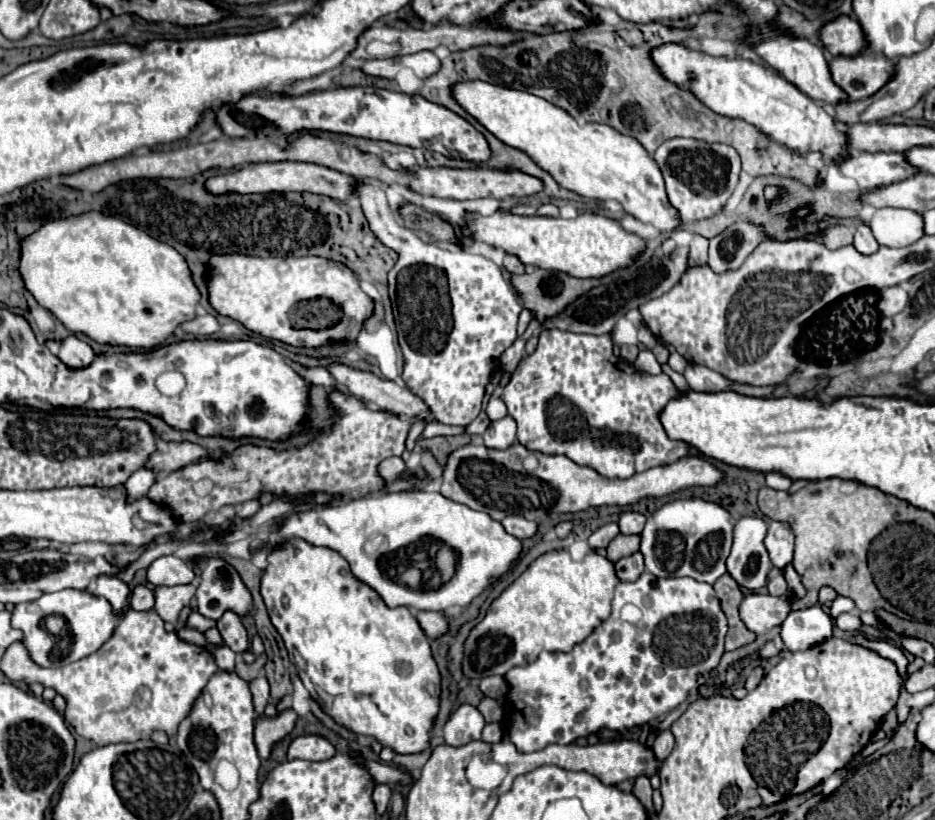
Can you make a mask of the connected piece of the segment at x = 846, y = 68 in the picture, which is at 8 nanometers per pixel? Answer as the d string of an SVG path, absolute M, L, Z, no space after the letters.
M858 54L858 56L836 56L832 62L830 62L830 74L832 74L832 80L836 82L836 86L840 86L846 96L850 100L862 100L862 98L868 98L872 96L876 90L880 90L888 78L892 76L894 72L894 62L880 56L880 54Z

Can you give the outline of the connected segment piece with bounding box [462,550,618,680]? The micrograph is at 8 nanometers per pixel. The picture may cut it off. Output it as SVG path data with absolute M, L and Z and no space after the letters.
M552 550L538 556L488 608L486 616L470 630L464 642L462 674L470 680L482 680L486 676L504 676L514 666L526 666L538 658L542 650L568 652L574 644L582 642L602 620L610 616L610 602L618 578L614 564L590 550L584 560L574 562L566 550Z

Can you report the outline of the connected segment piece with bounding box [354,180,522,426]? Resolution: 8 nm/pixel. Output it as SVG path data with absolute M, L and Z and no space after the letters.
M356 180L354 194L362 202L362 210L370 222L370 228L380 238L380 242L388 246L388 240L398 240L398 262L388 272L388 286L394 308L394 322L398 330L398 342L404 354L402 380L416 396L420 396L430 406L432 416L440 424L468 426L482 412L484 388L490 374L498 370L500 354L508 346L512 346L518 336L516 324L522 306L502 266L498 266L496 262L478 254L468 254L462 248L454 248L452 252L446 248L424 244L416 234L412 234L398 222L392 208L388 206L384 190L374 182Z

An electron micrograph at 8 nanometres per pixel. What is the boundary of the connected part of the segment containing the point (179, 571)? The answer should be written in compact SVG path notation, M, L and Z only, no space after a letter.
M162 556L148 566L148 580L154 586L182 586L194 580L194 570L186 560Z

